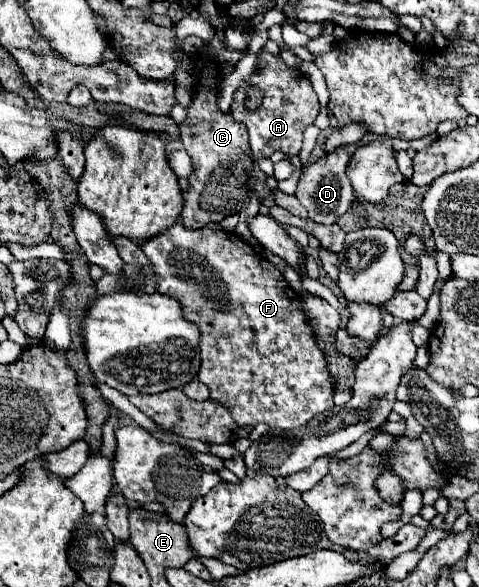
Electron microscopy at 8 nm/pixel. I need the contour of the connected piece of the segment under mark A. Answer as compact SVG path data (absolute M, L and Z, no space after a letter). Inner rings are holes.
M264 53L264 67L254 71L248 80L248 85L242 85L234 93L234 101L230 111L236 115L240 123L246 125L250 133L250 149L254 159L270 157L274 151L282 151L284 155L298 155L302 147L302 133L306 125L312 125L314 119L320 113L320 103L318 95L314 93L308 77L302 73L302 77L292 77L294 71L282 63L282 59L276 59L268 53ZM250 85L258 87L264 97L262 105L258 109L248 109L244 105L246 101L246 91Z

